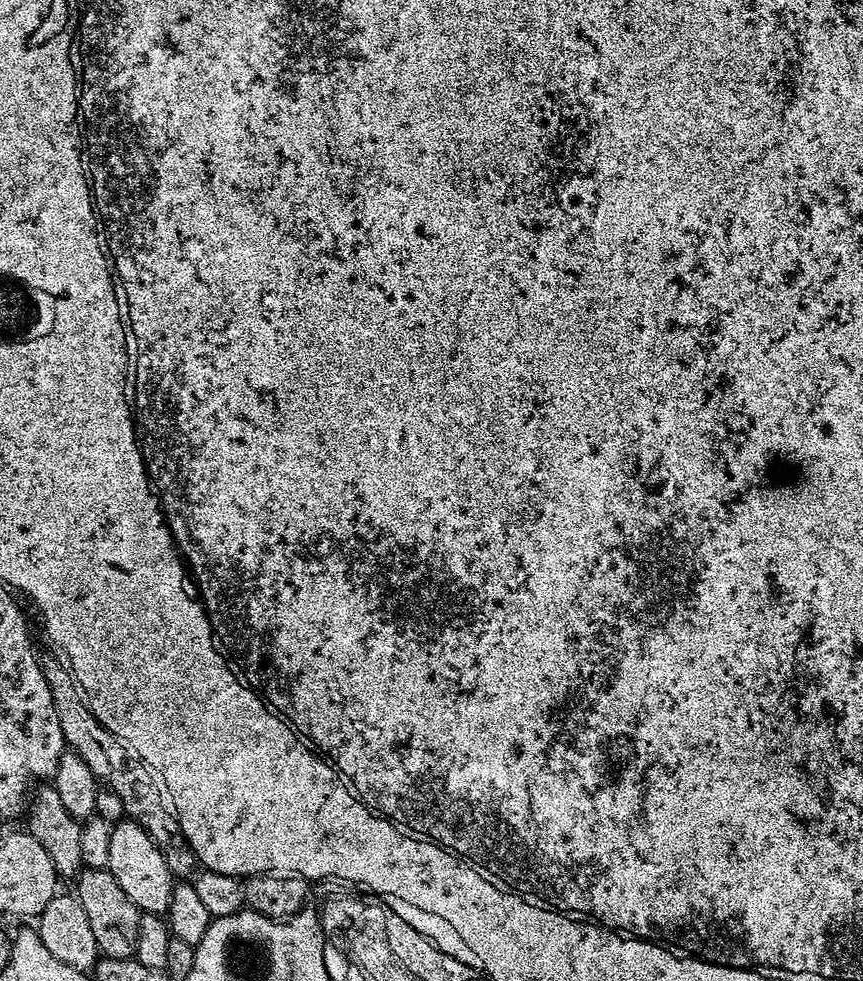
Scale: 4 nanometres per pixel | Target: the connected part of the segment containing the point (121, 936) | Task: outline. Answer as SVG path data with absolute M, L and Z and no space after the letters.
M85 867L75 877L74 884L74 895L80 901L82 910L86 910L86 918L90 918L90 930L94 930L97 949L105 957L113 956L119 960L135 957L142 913L134 902L130 902L130 898L126 898L122 886L118 886L118 878L105 869Z

